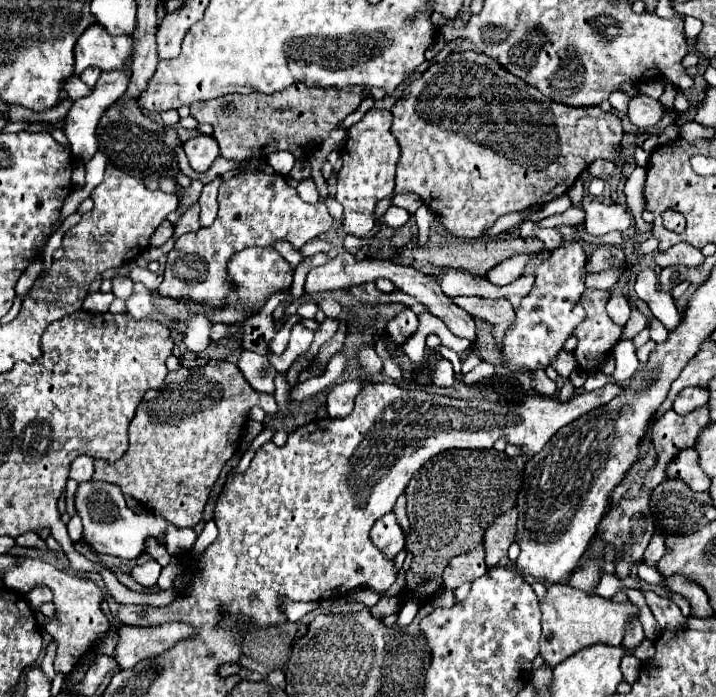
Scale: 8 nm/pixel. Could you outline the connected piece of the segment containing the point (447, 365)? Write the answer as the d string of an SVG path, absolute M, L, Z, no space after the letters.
M439 358L439 360L431 366L429 376L431 376L431 380L433 380L435 386L443 386L443 388L451 386L453 380L455 380L455 372L453 372L453 368L451 368L451 362L445 360L445 358Z

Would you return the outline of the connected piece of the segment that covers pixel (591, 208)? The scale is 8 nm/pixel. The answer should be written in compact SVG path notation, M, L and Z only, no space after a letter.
M585 200L583 210L585 210L585 230L593 236L601 236L611 230L625 232L633 224L633 216L629 214L629 210L619 204L607 206L597 200Z

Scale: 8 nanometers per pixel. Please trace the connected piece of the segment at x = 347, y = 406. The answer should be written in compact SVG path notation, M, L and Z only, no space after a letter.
M337 384L329 390L327 394L327 412L333 418L335 414L349 414L353 410L353 400L355 400L355 392L359 392L361 384Z

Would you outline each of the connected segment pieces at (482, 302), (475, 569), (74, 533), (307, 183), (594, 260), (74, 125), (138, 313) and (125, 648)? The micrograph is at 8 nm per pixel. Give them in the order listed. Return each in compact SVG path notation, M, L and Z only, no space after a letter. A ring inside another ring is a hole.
M462 296L451 301L470 315L483 318L485 322L489 322L497 342L499 342L499 336L509 328L513 314L515 314L511 304L505 298L487 300L487 298L481 298L481 296Z
M483 546L475 548L475 552L467 552L463 556L455 556L451 564L447 564L443 572L443 584L449 590L459 588L465 582L475 582L483 572L487 570L485 566L485 552Z
M77 512L71 516L71 520L69 520L69 524L67 524L67 530L69 530L69 538L71 538L71 540L79 540L79 536L83 534L81 518L79 518Z
M307 178L307 180L299 182L299 186L297 186L297 192L299 192L299 196L301 196L305 202L311 202L311 204L315 204L315 202L319 200L319 194L317 194L317 188L315 188L315 182L313 182L311 178Z
M599 246L587 258L585 270L589 274L595 274L595 272L609 270L609 268L621 268L623 264L625 264L625 252L621 248L617 248L617 246Z
M127 62L127 66L125 66L121 72L119 72L119 70L103 72L101 78L97 80L93 92L91 92L89 96L81 98L81 100L75 100L73 108L69 110L67 118L63 120L63 122L65 122L63 132L65 132L65 136L67 136L69 142L71 142L71 150L73 150L73 156L75 156L75 158L81 158L83 162L87 162L87 160L97 152L97 134L95 134L95 130L97 130L99 118L101 118L101 114L105 112L105 108L107 108L109 104L117 102L117 100L123 96L125 88L127 88L127 84L129 84L129 76L131 76L131 62Z
M135 284L133 286L133 294L127 300L127 310L131 316L135 318L145 318L147 314L153 312L153 296L149 294L149 290L143 284Z
M167 622L163 626L149 626L149 628L121 626L115 660L123 670L129 670L137 662L165 654L177 642L195 636L197 636L197 628L183 622Z

